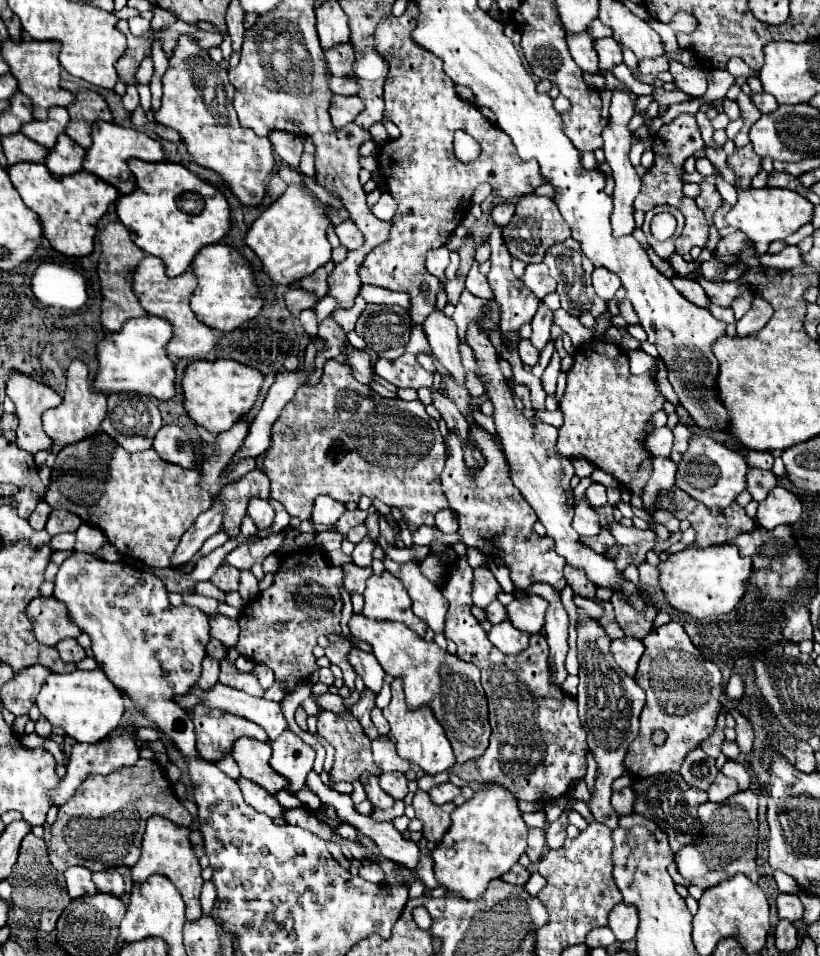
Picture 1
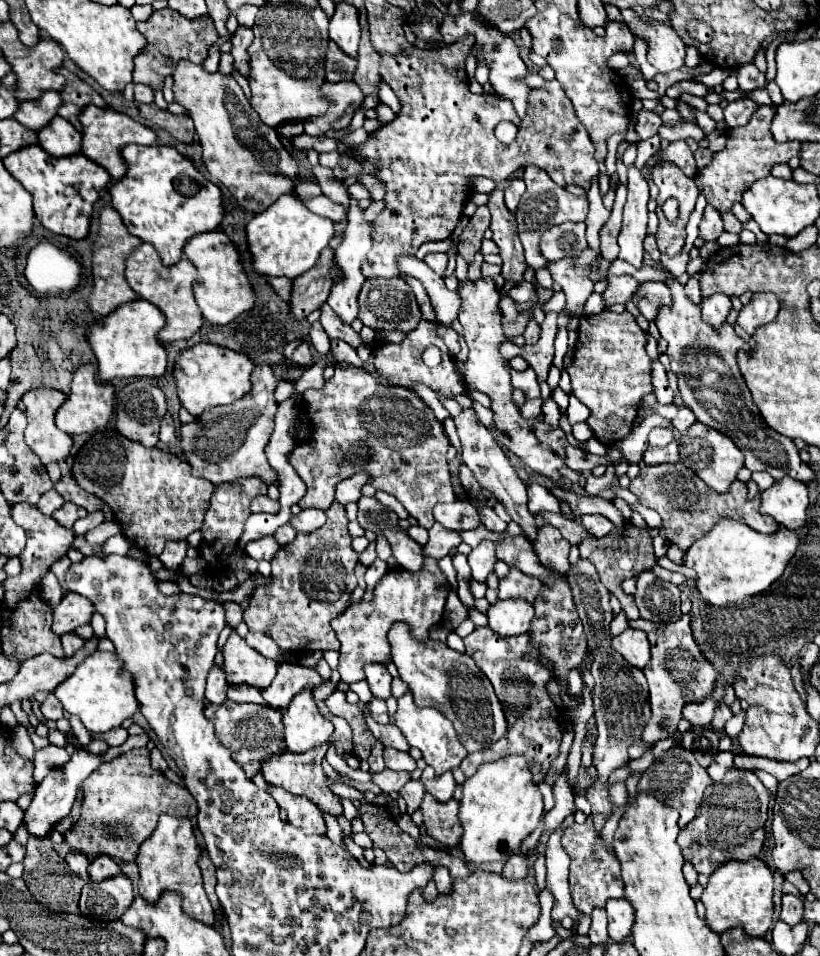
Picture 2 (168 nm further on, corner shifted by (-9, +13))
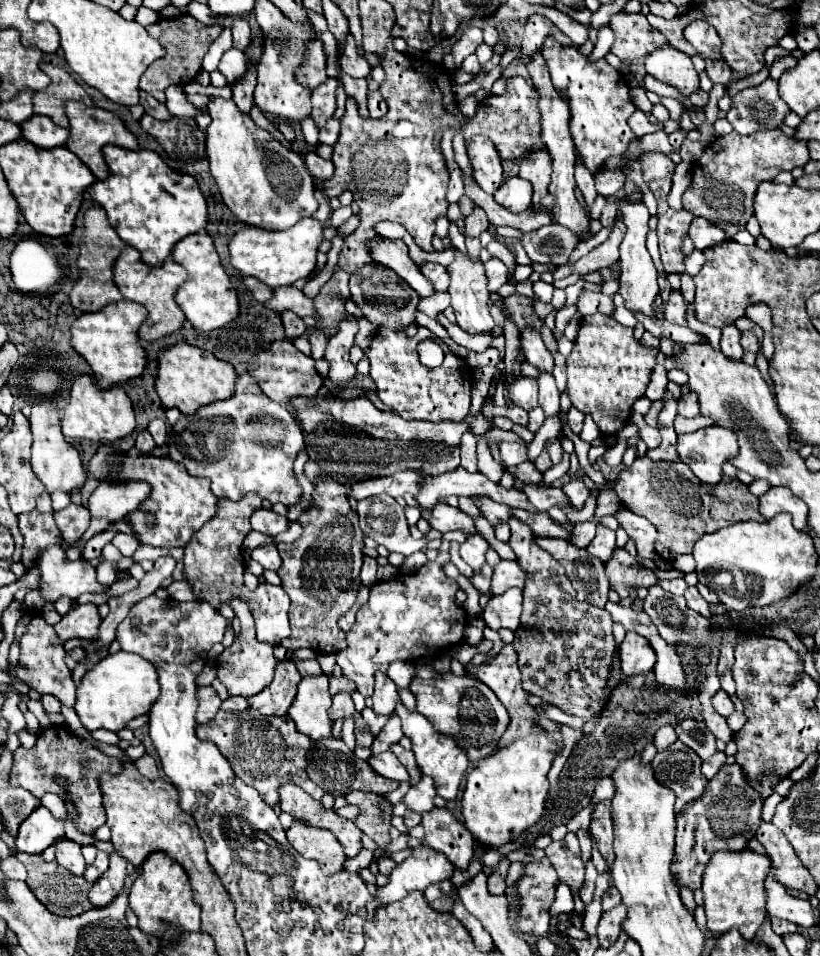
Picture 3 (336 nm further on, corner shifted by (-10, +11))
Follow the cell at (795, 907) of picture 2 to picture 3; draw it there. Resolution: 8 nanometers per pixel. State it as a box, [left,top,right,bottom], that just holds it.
[771,919,797,935]

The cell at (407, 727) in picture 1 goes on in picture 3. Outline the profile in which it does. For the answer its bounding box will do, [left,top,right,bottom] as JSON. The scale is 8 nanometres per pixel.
[395,703,469,801]

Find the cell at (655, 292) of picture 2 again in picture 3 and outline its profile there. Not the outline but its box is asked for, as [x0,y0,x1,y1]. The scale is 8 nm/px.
[665,291,687,325]

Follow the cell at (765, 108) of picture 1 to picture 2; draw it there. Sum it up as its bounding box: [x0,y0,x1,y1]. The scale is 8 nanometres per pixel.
[698,105,800,233]

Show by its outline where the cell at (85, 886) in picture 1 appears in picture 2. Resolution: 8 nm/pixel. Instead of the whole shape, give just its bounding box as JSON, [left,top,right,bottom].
[66,851,90,879]

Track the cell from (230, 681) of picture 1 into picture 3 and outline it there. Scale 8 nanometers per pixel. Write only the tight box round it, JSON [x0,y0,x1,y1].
[217,599,277,697]

